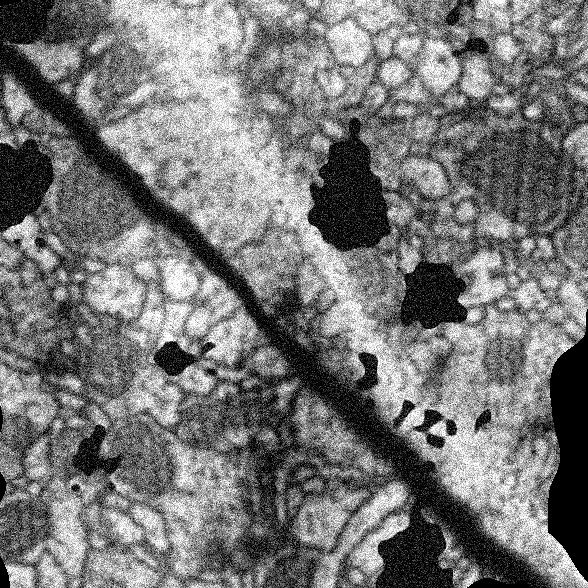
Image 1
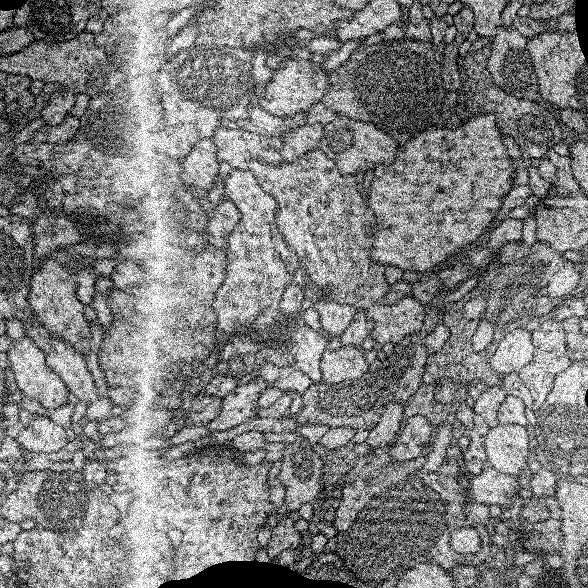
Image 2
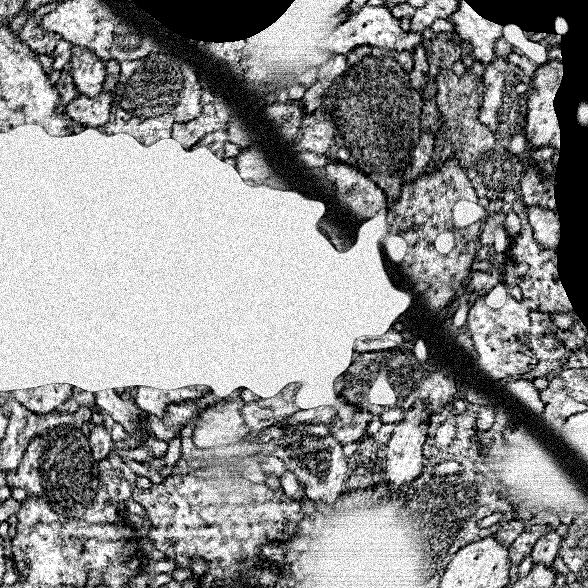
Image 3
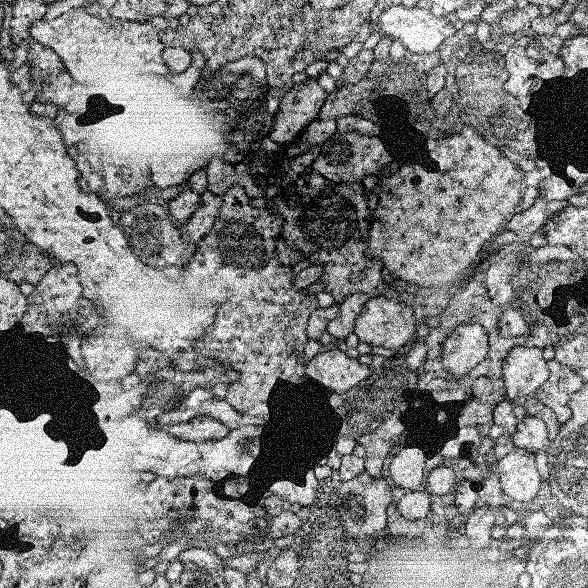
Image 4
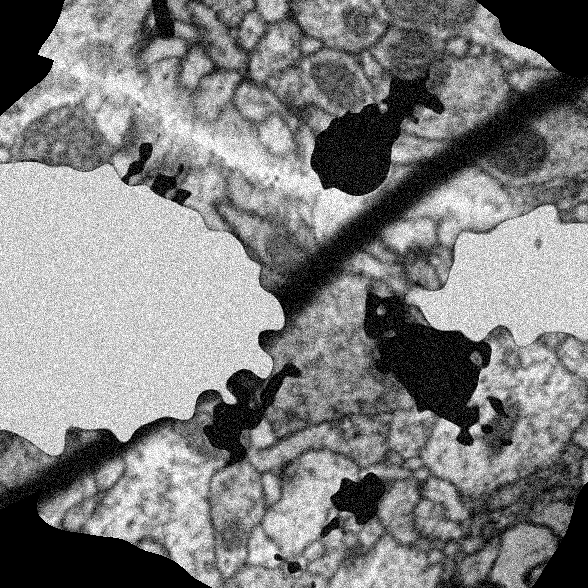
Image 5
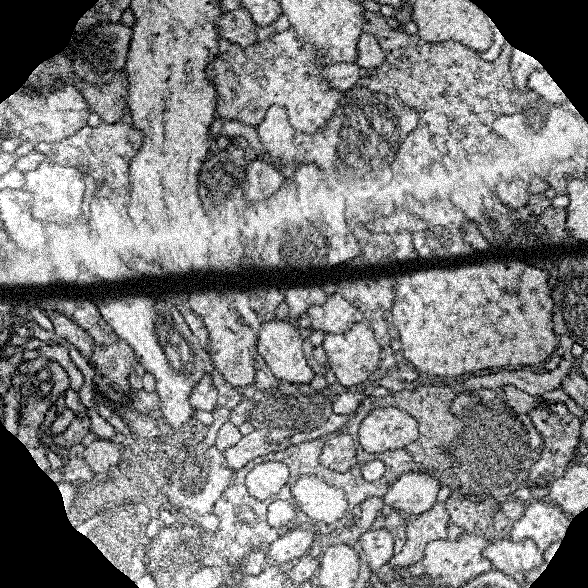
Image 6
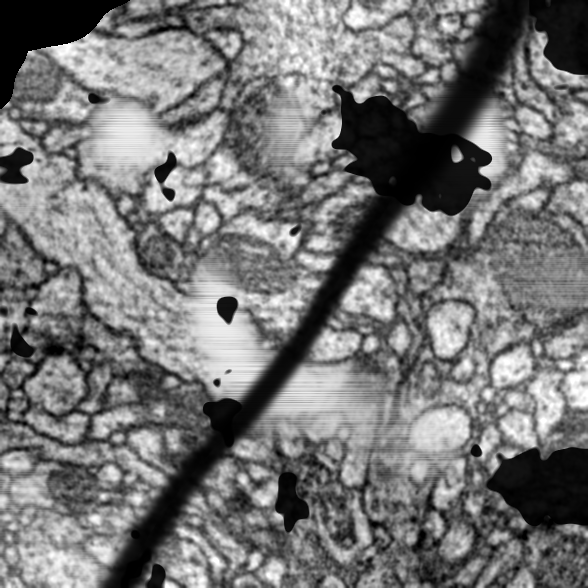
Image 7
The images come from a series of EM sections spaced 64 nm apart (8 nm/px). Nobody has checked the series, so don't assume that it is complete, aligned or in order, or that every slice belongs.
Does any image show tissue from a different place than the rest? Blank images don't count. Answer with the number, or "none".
5

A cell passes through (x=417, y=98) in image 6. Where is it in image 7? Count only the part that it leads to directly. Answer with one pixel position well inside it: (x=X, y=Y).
(x=303, y=28)

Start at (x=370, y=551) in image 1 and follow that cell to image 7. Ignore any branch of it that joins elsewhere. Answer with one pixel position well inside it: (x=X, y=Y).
(x=59, y=384)

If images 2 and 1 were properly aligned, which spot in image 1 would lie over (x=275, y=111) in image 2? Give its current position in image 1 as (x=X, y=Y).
(x=143, y=305)

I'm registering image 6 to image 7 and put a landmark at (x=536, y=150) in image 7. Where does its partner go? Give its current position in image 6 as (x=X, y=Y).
(x=573, y=374)

